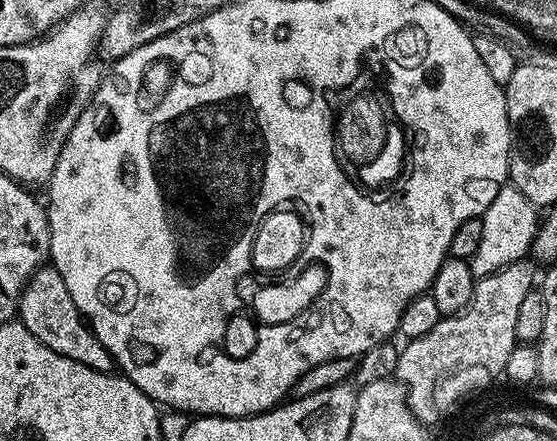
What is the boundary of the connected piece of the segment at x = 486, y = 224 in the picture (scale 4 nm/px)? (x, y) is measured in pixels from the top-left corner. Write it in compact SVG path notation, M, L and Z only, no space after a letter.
M504 185L497 197L493 197L493 205L485 209L481 218L481 245L477 245L477 253L473 253L469 260L476 280L526 260L541 222L541 215L535 204L529 201L529 197L525 197L525 193L521 193L521 189L510 185Z

